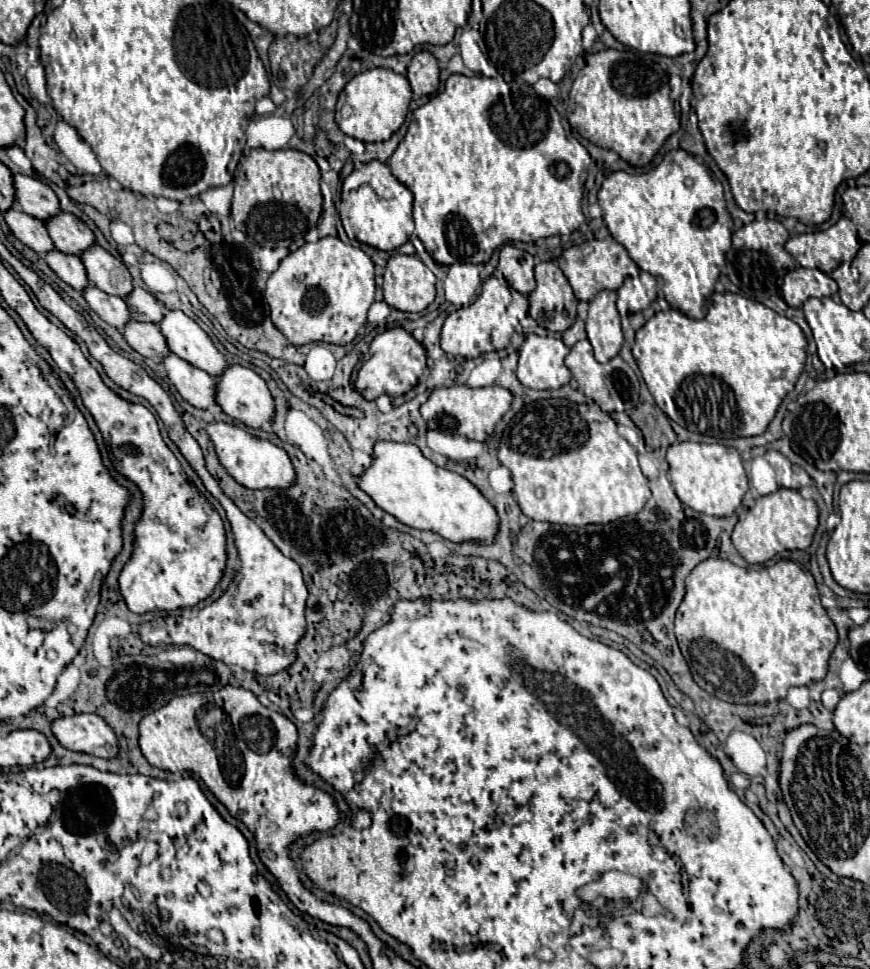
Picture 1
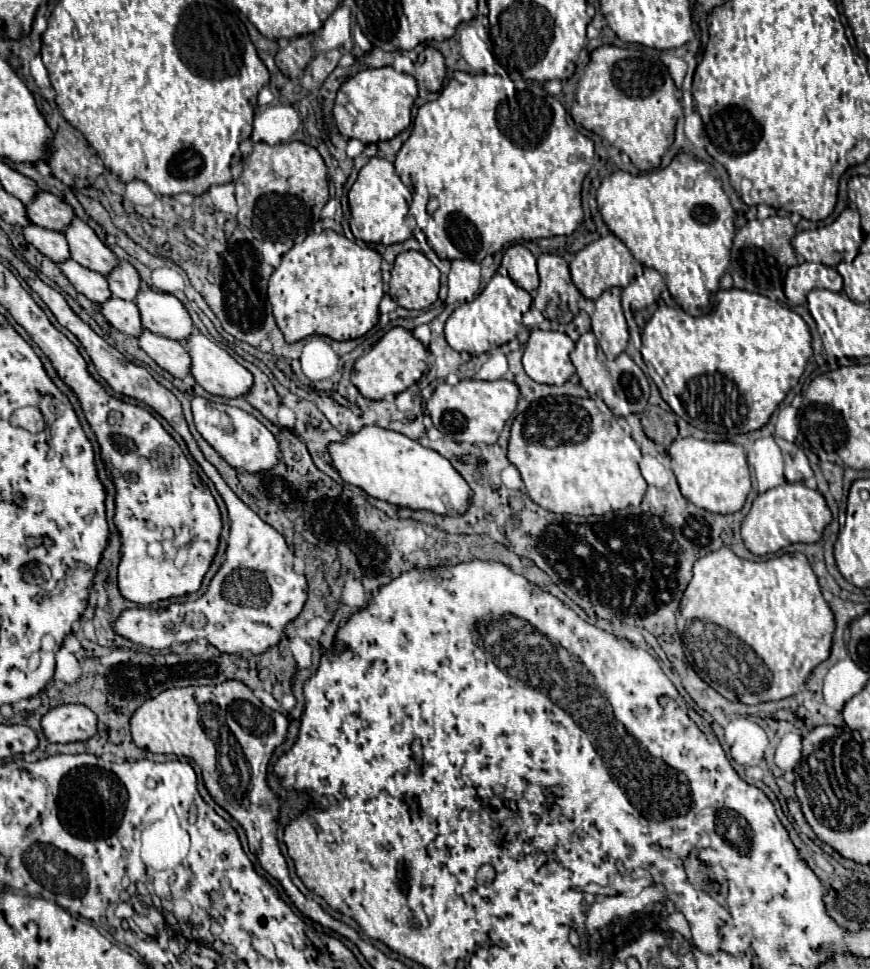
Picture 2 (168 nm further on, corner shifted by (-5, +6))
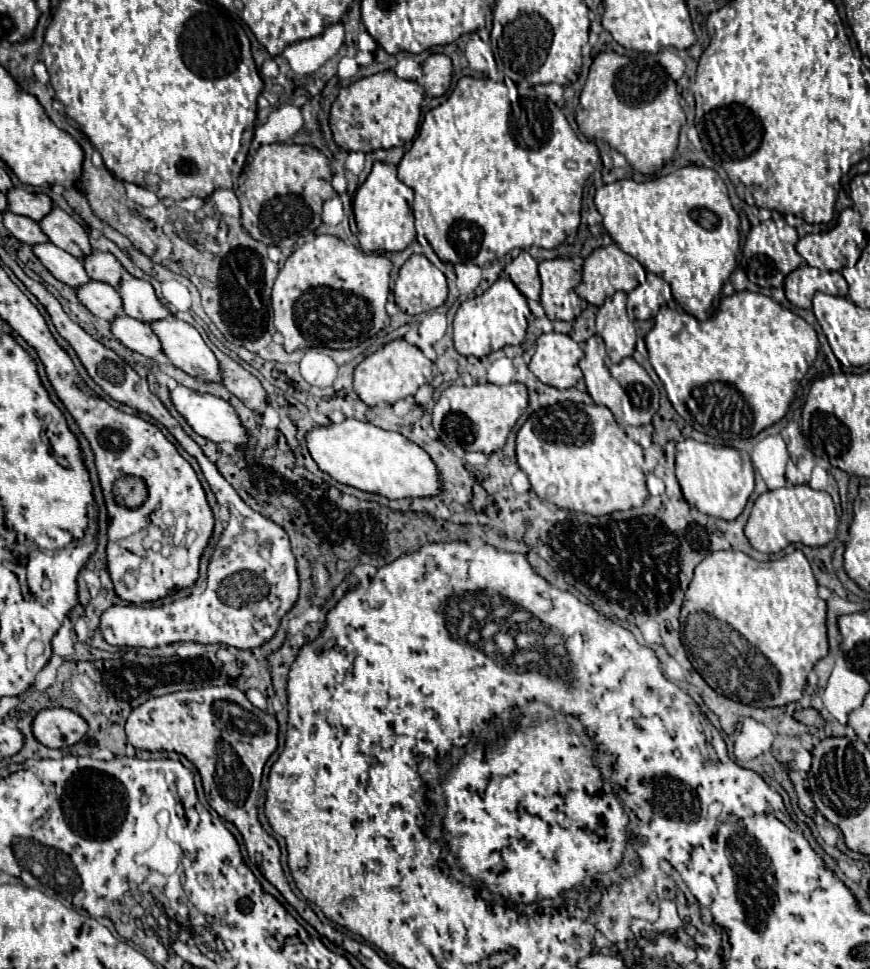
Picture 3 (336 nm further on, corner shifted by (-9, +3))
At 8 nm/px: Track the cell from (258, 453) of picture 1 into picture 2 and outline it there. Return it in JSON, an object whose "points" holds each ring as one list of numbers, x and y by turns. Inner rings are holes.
{"points":[[192,397,192,413,200,435,222,455,222,459,230,467,246,473,260,473,260,471,270,471,280,463,282,455,276,437,250,413,238,407,212,403,204,397]]}

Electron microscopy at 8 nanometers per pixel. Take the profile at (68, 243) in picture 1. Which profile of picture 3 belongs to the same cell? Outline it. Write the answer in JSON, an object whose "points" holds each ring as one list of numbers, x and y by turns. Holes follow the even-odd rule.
{"points":[[10,188,6,192,6,200,8,200,8,210,10,212,28,216,36,222,42,216,46,216,46,212,50,212,50,208,52,208,52,200,46,194,26,192,24,188]]}

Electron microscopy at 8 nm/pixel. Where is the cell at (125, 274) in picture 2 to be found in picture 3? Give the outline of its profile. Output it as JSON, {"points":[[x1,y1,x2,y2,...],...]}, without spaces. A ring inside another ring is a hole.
{"points":[[92,250,88,256,82,258,84,270,92,280,108,282,110,286,118,286,118,280,122,278,122,264,108,252]]}

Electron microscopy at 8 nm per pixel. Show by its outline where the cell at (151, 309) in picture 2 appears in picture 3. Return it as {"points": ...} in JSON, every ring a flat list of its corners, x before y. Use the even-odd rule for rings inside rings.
{"points":[[122,272,116,292,122,298,124,314,130,318,136,318,140,322,150,322,150,320,162,320,170,316,166,306,156,298,150,282,134,278,128,272]]}

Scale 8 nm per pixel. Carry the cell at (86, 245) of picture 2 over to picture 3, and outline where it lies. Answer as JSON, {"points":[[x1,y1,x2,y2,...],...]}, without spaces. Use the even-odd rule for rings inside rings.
{"points":[[54,206,40,222,38,226,42,228,42,232,48,236,48,240,52,244,56,244,58,248,66,250,68,254,76,256,78,260,82,256,86,256,86,252,92,252,90,242,88,242,88,234,86,230,64,210,60,210,58,206]]}

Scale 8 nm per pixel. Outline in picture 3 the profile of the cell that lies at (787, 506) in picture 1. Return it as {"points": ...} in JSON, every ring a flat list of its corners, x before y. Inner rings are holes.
{"points":[[808,484,778,488,764,492,750,512,746,524,746,538,758,552,780,552,788,544,802,542,812,548,820,548,830,544,836,538,838,516,834,510,832,496,828,492,812,490]]}

